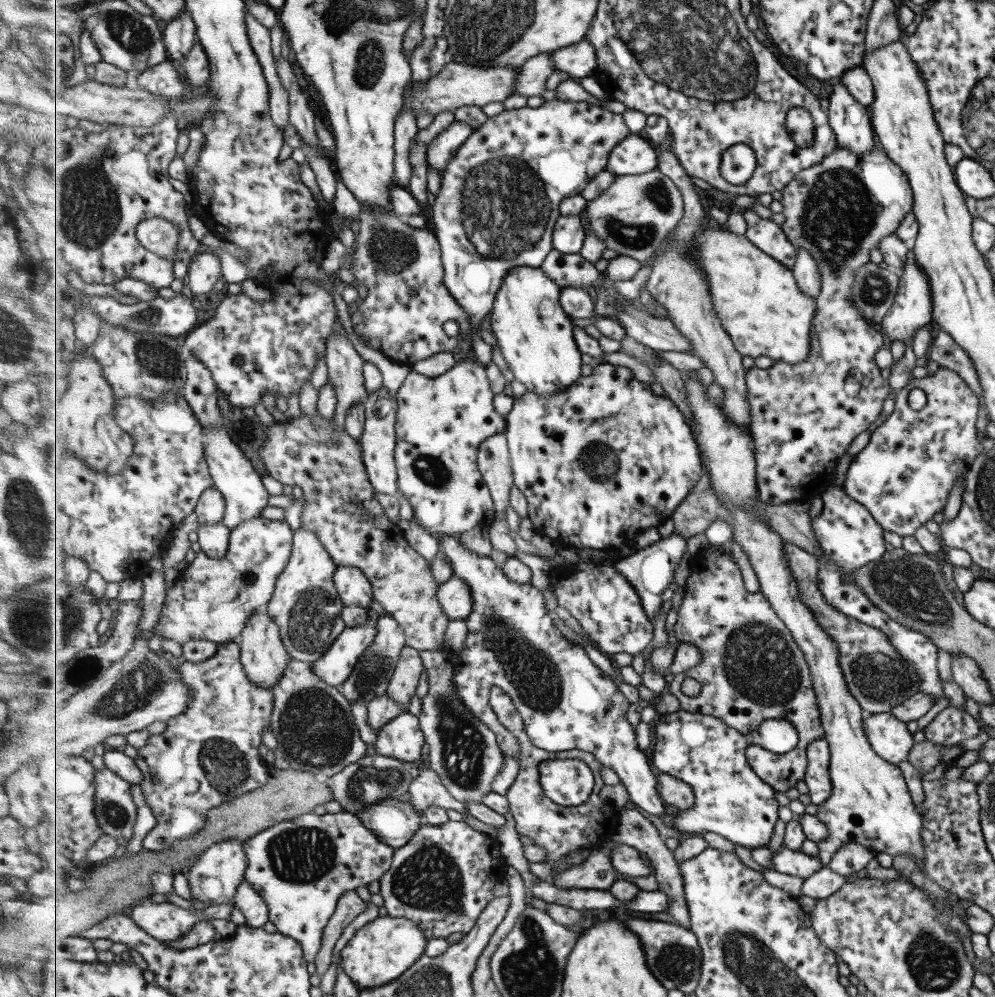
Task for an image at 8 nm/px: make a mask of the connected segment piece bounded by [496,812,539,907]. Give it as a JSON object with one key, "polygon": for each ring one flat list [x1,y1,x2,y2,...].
{"polygon":[[511,812,503,814,505,816,505,824,496,828,496,836,501,836,501,852,505,852,505,859,509,860,509,866,517,868,525,880,525,888,527,888,527,896,525,902,531,907,530,900,534,897,531,887,539,881,539,878,532,874,528,869,528,861,523,857,522,844,518,839,518,832,515,828,515,820]]}

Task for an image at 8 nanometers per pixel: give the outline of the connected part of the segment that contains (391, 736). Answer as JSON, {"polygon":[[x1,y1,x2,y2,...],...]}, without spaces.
{"polygon":[[404,711,380,729,378,742,372,747,372,753,417,765,425,744,420,719,415,714]]}

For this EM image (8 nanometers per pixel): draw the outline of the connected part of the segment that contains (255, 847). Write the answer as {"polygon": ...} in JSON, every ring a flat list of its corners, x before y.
{"polygon":[[347,810,324,815,309,813,273,825,244,844,249,860,245,879,265,897,269,905,270,921,275,924,277,932,298,940,309,962,315,962,315,958,320,955,325,928,336,914,340,896,357,890,359,886,367,888,373,880,381,880,391,869,396,850,376,838,369,828,363,826,361,819,361,816]]}

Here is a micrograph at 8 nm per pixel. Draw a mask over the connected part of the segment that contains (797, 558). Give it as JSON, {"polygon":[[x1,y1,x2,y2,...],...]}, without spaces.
{"polygon":[[793,543,785,544,785,553,789,559,789,565,793,569,793,575,801,591,804,603,813,609,817,623,824,629,840,652,840,668,844,673,844,681,848,691,859,702,864,715,876,713,891,713,893,708,903,704,909,696,919,691,919,675,915,673,915,667,909,661,903,661,903,657,897,653,893,645,889,643,887,635,866,625,853,617,845,616,825,604,821,596,817,580,817,560,813,552,809,552]]}

